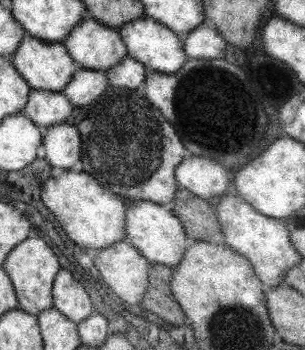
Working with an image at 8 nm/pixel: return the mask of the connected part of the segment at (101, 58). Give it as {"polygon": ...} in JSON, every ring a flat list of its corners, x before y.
{"polygon":[[86,16,63,40,66,52,81,69,105,72,118,64,127,50,117,30]]}

